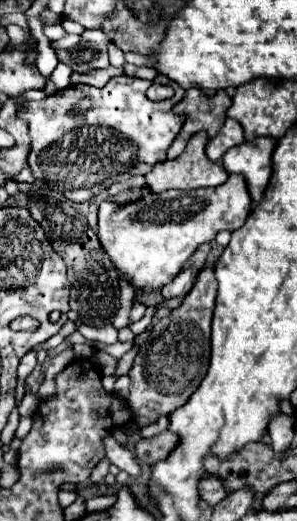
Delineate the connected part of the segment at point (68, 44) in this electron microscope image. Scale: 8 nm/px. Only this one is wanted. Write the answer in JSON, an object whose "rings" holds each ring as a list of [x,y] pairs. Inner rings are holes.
{"rings":[[[66,34],[63,38],[57,41],[53,41],[51,43],[52,47],[64,48],[64,49],[72,49],[77,45],[81,40],[81,36],[75,34]]]}

